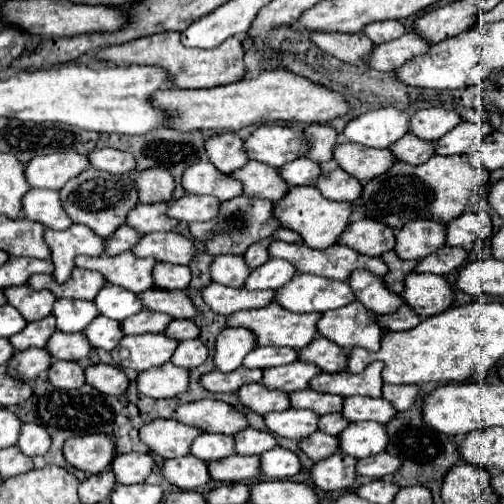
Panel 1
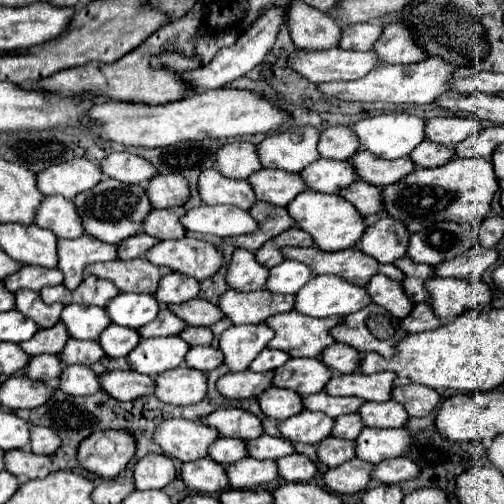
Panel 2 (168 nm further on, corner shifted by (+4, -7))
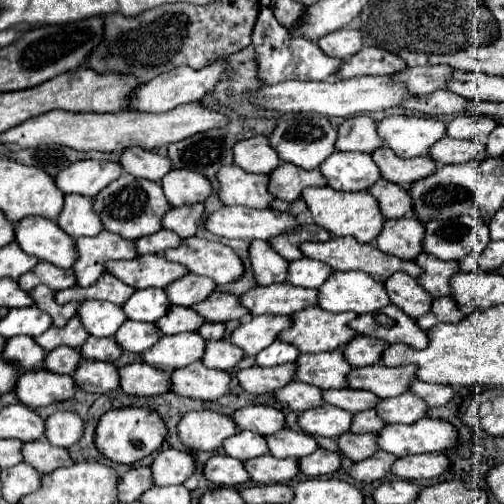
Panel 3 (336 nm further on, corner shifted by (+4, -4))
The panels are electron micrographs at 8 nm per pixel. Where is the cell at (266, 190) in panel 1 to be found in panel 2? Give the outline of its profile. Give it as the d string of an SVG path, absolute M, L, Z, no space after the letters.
M260 170L258 174L250 176L248 182L252 184L256 198L270 202L274 206L288 206L300 192L304 192L308 186L304 184L302 176L284 172L284 170Z

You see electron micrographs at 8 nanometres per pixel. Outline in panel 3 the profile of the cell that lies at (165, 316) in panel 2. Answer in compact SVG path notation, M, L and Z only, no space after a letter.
M172 305L168 313L156 321L156 327L160 329L162 335L176 335L184 331L196 331L202 323L204 319L198 313L194 313L190 307Z

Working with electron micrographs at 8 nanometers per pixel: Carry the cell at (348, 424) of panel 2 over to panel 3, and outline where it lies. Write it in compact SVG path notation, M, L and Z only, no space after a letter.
M374 409L368 411L360 411L352 417L352 425L350 425L350 433L376 433L384 427L386 423L376 415Z

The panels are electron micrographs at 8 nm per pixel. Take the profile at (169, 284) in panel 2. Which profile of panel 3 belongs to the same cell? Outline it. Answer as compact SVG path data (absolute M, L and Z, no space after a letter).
M188 273L186 277L180 277L178 281L174 281L174 285L166 287L166 297L170 297L170 303L180 301L180 303L172 303L172 305L190 307L194 303L204 301L214 291L214 287L216 287L216 283L212 279Z

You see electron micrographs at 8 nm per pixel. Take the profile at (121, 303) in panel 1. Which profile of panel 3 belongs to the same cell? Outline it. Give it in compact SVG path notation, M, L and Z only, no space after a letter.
M138 289L124 305L122 311L126 313L128 319L134 321L146 321L154 323L166 313L170 307L164 289Z

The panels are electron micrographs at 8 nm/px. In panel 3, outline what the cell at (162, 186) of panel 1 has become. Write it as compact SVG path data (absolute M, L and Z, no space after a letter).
M172 169L166 173L162 189L172 207L202 203L210 195L208 179L190 169Z

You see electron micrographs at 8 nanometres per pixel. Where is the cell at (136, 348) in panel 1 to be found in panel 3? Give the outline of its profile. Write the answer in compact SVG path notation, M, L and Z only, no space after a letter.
M178 333L170 337L162 335L154 347L142 353L142 361L154 365L156 369L172 373L174 369L198 361L204 353L204 345L206 341L202 341L198 333Z

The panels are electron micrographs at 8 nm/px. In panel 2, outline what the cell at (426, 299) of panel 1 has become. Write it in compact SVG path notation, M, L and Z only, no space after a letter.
M434 278L426 288L432 294L430 302L434 314L448 322L470 308L490 308L494 298L492 288L484 280L468 282L460 278Z

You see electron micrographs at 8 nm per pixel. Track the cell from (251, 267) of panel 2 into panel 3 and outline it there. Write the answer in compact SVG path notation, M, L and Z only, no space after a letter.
M250 241L248 259L258 285L272 285L286 281L288 261L270 249L266 241Z

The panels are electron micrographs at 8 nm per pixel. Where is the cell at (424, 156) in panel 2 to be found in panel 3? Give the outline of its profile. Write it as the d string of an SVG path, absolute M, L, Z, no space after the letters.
M442 137L442 141L436 141L428 149L428 155L436 161L436 165L448 165L448 163L480 161L486 157L486 151L484 151L482 143Z

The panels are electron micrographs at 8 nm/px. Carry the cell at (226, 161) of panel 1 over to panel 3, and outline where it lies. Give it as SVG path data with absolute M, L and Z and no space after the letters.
M256 135L250 139L238 141L238 145L234 145L234 163L248 173L270 173L280 165L280 159L278 159L278 153L268 145L268 139L262 135Z

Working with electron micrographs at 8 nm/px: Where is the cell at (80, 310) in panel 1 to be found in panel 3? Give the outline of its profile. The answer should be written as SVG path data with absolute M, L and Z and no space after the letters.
M84 301L76 313L84 329L94 337L112 337L118 327L126 321L120 305L110 301Z

